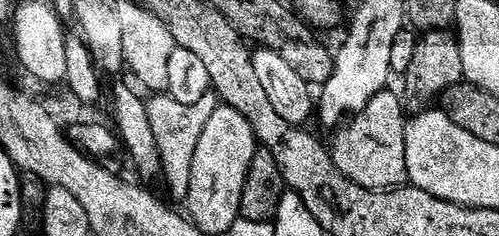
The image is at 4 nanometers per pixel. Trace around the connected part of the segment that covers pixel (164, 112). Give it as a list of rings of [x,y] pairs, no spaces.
[[[210,91],[196,103],[179,103],[168,95],[153,95],[148,98],[147,104],[151,128],[162,159],[161,177],[169,188],[170,195],[175,200],[184,202],[191,191],[191,163],[195,163],[195,147],[198,147],[204,127],[219,106],[219,98]]]

